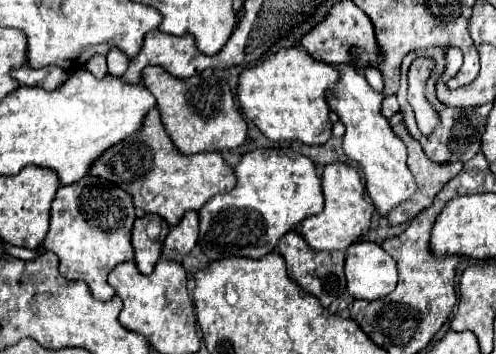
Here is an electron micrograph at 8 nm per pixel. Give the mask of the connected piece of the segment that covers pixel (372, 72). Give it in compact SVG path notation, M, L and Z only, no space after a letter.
M367 67L365 69L365 77L367 77L367 81L369 81L369 85L373 87L373 89L377 89L377 91L383 91L383 83L381 83L381 73L379 73L379 69L377 67Z

